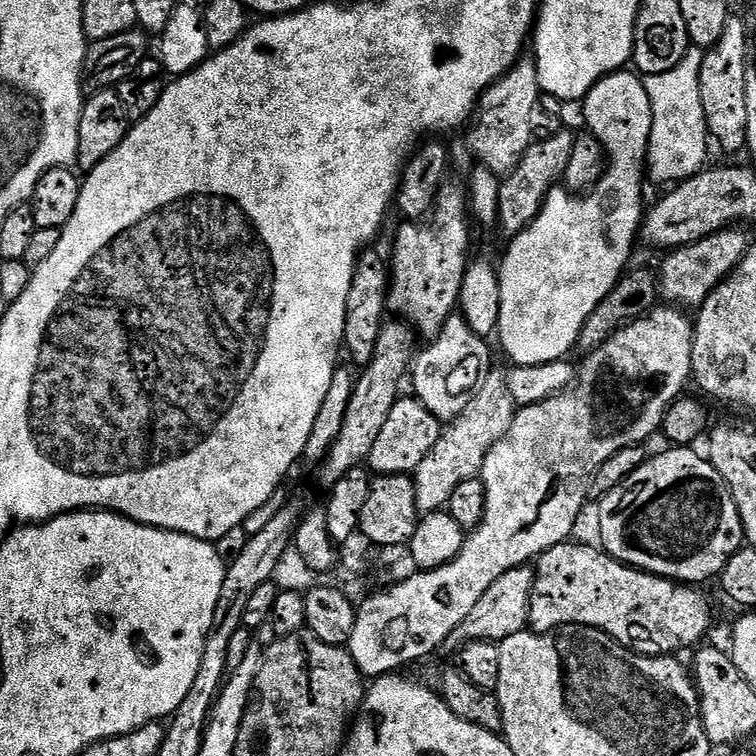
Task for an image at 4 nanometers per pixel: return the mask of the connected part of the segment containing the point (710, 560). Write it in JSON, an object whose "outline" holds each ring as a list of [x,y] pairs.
{"outline":[[[692,446],[668,448],[669,452],[660,452],[656,457],[645,459],[642,466],[638,466],[638,470],[634,470],[634,474],[630,474],[630,478],[626,478],[626,482],[622,482],[614,490],[610,490],[599,501],[600,504],[600,540],[603,551],[609,556],[613,556],[616,560],[628,565],[629,568],[638,568],[641,572],[651,572],[653,576],[662,576],[666,580],[674,580],[689,586],[703,585],[703,580],[715,581],[719,577],[720,571],[726,566],[726,562],[732,555],[738,551],[745,543],[744,527],[740,521],[738,514],[738,506],[734,502],[732,492],[728,488],[728,483],[722,478],[722,474],[718,474],[718,470],[714,470],[714,466],[703,455],[700,456],[695,452],[696,448]]]}

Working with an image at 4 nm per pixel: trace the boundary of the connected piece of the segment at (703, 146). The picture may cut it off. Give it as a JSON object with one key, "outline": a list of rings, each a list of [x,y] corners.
{"outline":[[[689,47],[688,52],[666,74],[644,76],[646,94],[650,94],[652,107],[652,129],[648,143],[647,163],[650,165],[650,176],[664,186],[675,186],[681,180],[697,176],[705,167],[704,159],[708,156],[710,137],[706,126],[706,114],[702,110],[702,90],[700,75],[705,49]]]}

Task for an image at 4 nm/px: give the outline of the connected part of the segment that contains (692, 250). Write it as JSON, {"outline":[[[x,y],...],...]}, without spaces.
{"outline":[[[744,230],[715,232],[714,235],[708,236],[705,240],[699,240],[696,244],[688,244],[685,248],[669,251],[667,255],[665,255],[668,257],[665,258],[664,265],[658,268],[659,295],[663,297],[663,299],[665,296],[665,298],[668,299],[665,301],[667,301],[669,305],[683,306],[685,309],[692,308],[691,310],[699,309],[700,305],[704,303],[704,299],[739,266],[744,255],[748,253],[750,237],[740,231]]]}

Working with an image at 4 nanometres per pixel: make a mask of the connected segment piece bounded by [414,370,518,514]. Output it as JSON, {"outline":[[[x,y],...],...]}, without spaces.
{"outline":[[[502,371],[489,372],[486,382],[472,397],[470,406],[462,410],[462,414],[451,421],[441,431],[438,442],[426,458],[422,458],[422,466],[414,473],[414,498],[418,502],[418,510],[422,514],[447,509],[450,494],[467,480],[479,477],[482,466],[486,462],[486,454],[510,430],[510,422],[515,418],[518,406],[514,398],[510,398],[507,375]]]}

